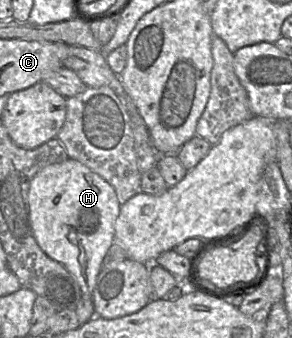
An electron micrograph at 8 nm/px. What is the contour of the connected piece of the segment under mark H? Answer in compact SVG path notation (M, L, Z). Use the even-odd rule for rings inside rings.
M69 158L46 166L34 176L28 201L39 247L76 278L82 296L92 297L103 259L115 241L115 223L121 207L115 189L86 165Z

